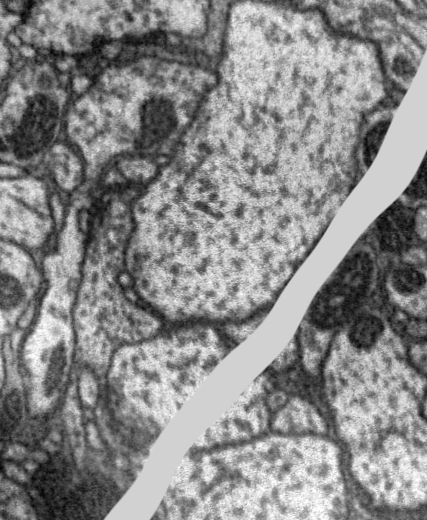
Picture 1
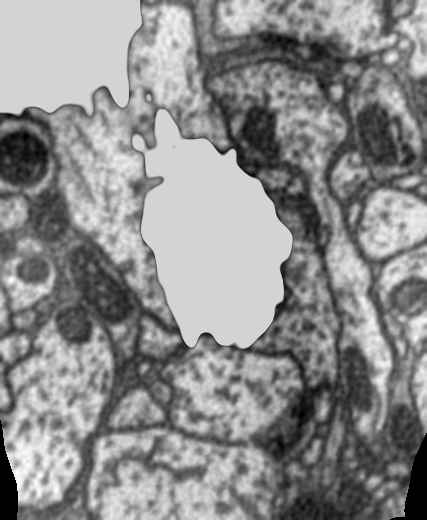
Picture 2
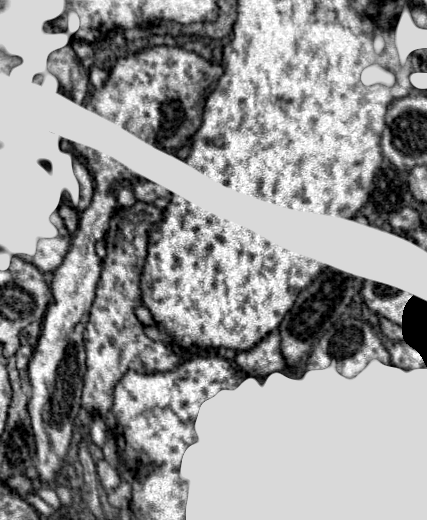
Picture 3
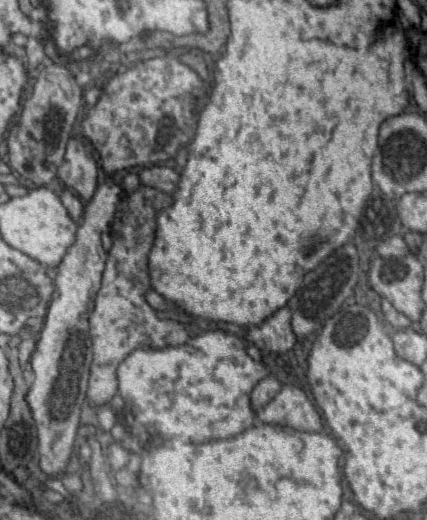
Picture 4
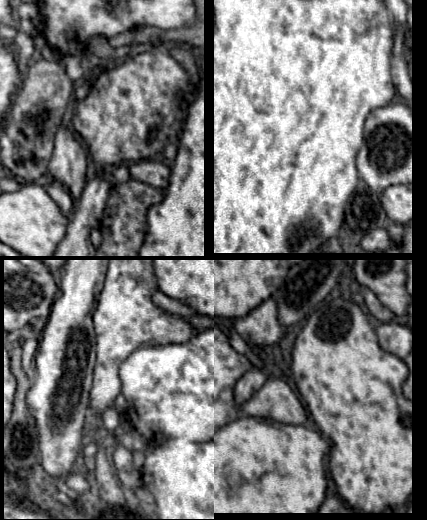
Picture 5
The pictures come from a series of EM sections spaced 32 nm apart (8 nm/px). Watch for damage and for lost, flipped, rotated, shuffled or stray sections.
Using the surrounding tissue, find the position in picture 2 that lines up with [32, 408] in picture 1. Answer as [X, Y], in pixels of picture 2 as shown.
[378, 419]

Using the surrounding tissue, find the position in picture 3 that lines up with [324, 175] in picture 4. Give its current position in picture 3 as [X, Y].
[332, 154]

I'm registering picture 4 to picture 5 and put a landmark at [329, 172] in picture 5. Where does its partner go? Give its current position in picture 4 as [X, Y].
[344, 179]

